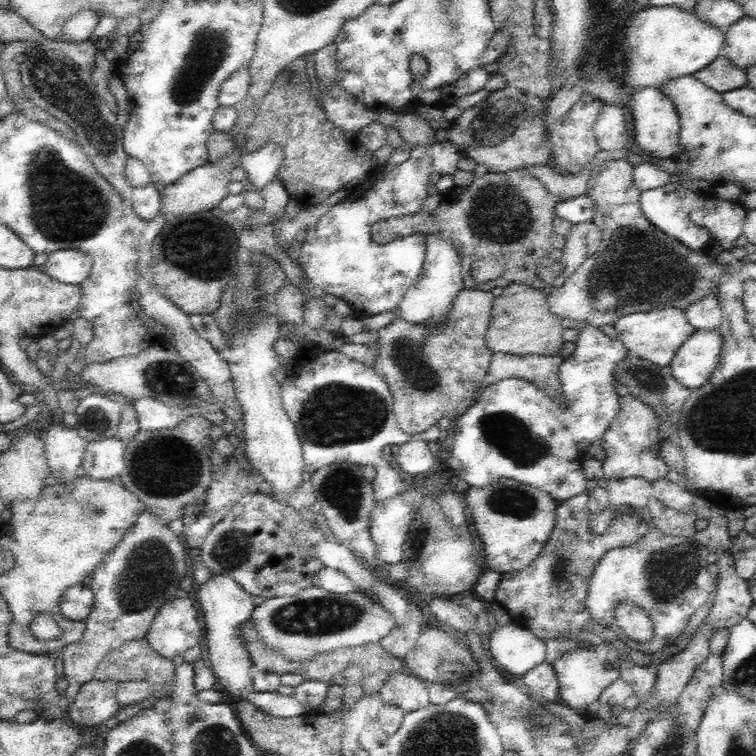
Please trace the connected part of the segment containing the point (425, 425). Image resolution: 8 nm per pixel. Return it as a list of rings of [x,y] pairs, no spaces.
[[[463,288],[455,296],[447,318],[433,329],[398,317],[377,330],[377,355],[372,367],[390,388],[393,412],[402,432],[420,434],[437,425],[446,413],[452,414],[450,428],[456,429],[458,418],[472,406],[493,355],[485,336],[494,299],[482,288]]]

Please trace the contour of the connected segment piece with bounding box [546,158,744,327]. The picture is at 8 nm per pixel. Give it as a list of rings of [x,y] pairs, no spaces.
[[[610,158],[610,160],[602,160],[594,166],[594,172],[590,176],[587,184],[587,194],[594,201],[595,210],[593,211],[592,220],[596,223],[596,226],[600,229],[602,233],[602,240],[599,244],[598,250],[588,256],[588,258],[582,262],[582,264],[576,268],[576,270],[565,279],[562,286],[555,288],[552,293],[546,296],[546,300],[549,306],[549,312],[555,314],[559,319],[570,318],[570,320],[576,320],[580,322],[588,322],[590,324],[595,324],[596,326],[604,326],[604,324],[614,324],[621,316],[626,316],[632,314],[633,312],[650,312],[654,308],[688,308],[694,302],[698,302],[706,298],[708,295],[716,295],[717,288],[720,281],[726,276],[732,273],[737,273],[739,271],[739,266],[744,262],[743,260],[734,260],[734,263],[718,263],[710,255],[710,258],[706,256],[706,252],[694,252],[690,248],[686,248],[684,244],[680,244],[677,238],[670,238],[670,236],[662,236],[660,230],[657,226],[654,226],[645,216],[641,209],[640,198],[642,192],[637,188],[633,181],[633,168],[634,166],[628,159],[620,158]]]

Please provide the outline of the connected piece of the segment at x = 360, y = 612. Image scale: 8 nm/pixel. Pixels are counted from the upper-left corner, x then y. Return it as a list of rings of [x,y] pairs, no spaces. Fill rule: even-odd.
[[[314,585],[302,588],[296,596],[267,598],[256,605],[251,618],[264,644],[292,660],[312,658],[316,652],[334,648],[379,642],[396,626],[393,614],[374,603],[369,594],[360,590],[336,594]]]

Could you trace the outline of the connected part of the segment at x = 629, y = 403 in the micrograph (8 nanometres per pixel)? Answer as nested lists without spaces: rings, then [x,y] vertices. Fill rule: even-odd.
[[[615,382],[615,390],[620,398],[619,412],[601,439],[605,451],[603,477],[608,480],[620,480],[640,476],[650,482],[666,477],[669,468],[660,456],[660,417],[652,406],[630,395],[622,382]]]

